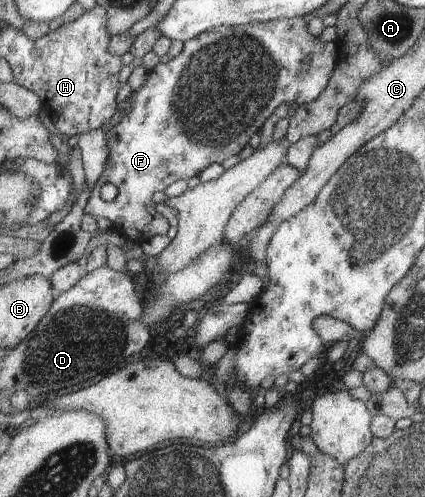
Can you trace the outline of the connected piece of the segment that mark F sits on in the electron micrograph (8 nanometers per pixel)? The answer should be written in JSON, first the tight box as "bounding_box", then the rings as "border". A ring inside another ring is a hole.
{"bounding_box":[85,18,339,244],"border":[[[287,18],[287,20],[274,20],[264,23],[253,23],[248,25],[228,27],[224,25],[216,30],[204,32],[196,36],[191,41],[183,44],[182,51],[168,63],[158,63],[150,72],[146,82],[136,91],[131,92],[130,108],[125,112],[123,119],[120,120],[115,126],[106,132],[108,138],[109,158],[107,159],[107,170],[101,174],[91,191],[91,198],[85,207],[86,214],[97,216],[97,218],[107,218],[111,222],[110,231],[116,232],[119,236],[124,236],[131,242],[141,244],[147,242],[150,238],[157,235],[166,235],[169,232],[169,220],[162,216],[155,210],[155,200],[153,194],[157,191],[167,190],[167,186],[171,186],[178,180],[188,180],[193,176],[205,170],[208,166],[215,163],[225,162],[228,158],[235,156],[250,144],[250,140],[257,134],[269,117],[281,106],[281,104],[296,103],[299,106],[302,104],[311,104],[325,92],[325,88],[329,86],[331,77],[337,68],[339,62],[339,48],[338,43],[323,42],[320,37],[313,36],[310,31],[310,23],[301,18]],[[107,183],[113,184],[118,189],[118,194],[113,201],[105,201],[101,198],[101,187]]]}

